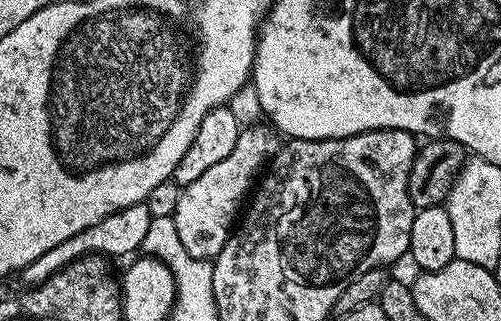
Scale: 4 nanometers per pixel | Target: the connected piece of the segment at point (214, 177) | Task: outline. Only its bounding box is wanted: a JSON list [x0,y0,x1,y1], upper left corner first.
[172,126,282,260]

